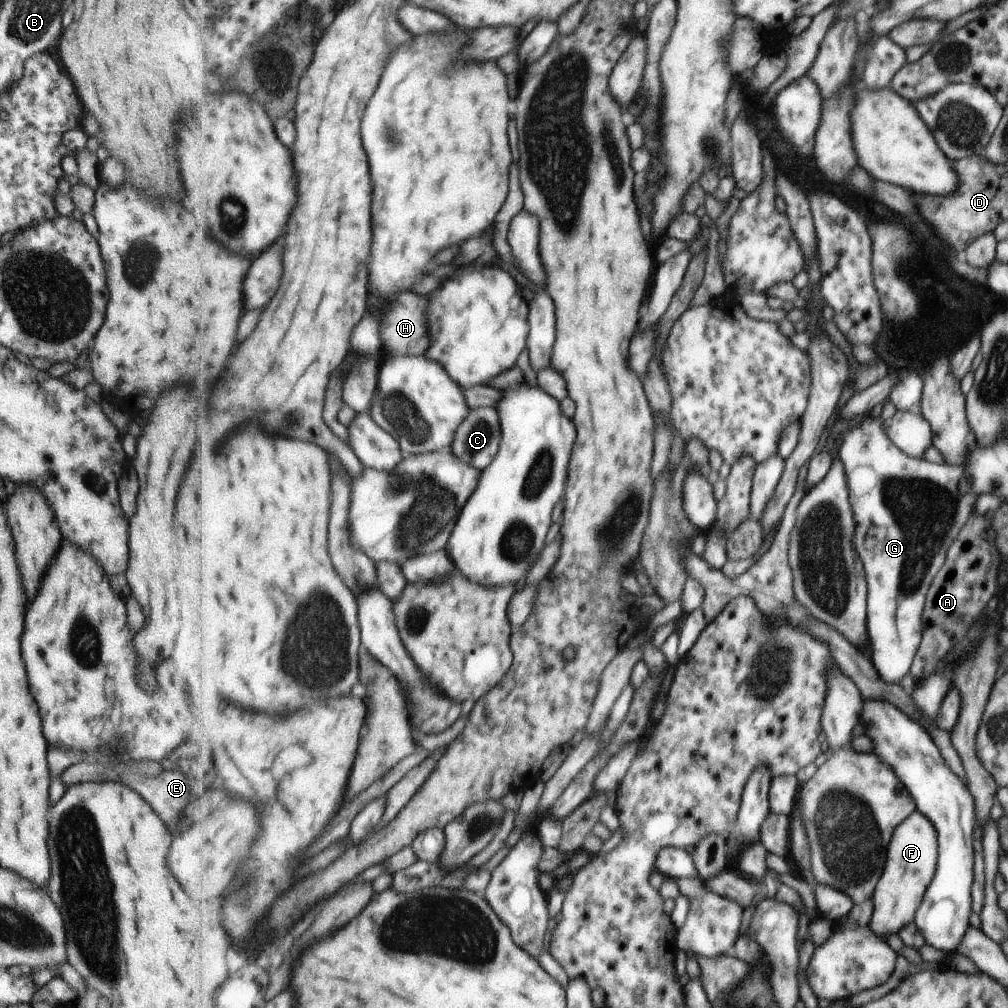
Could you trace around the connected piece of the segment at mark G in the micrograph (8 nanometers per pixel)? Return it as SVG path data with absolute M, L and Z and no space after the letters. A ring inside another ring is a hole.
M867 414L858 422L858 425L839 435L842 435L842 443L837 455L842 460L848 474L850 499L856 513L856 549L857 552L860 552L861 564L863 565L865 578L867 578L867 638L873 640L871 662L873 662L873 666L875 666L875 670L877 670L877 674L883 682L897 682L899 678L903 678L907 674L907 670L911 666L911 660L914 659L915 650L917 650L917 646L920 646L919 632L922 631L920 621L922 620L924 600L927 598L928 588L931 586L937 571L943 566L944 560L947 558L948 548L952 546L953 540L956 539L961 527L964 526L968 516L971 515L977 495L970 490L971 485L965 476L963 465L951 466L947 463L938 465L907 456L888 439L886 432L881 432L881 419L879 417L872 417Z

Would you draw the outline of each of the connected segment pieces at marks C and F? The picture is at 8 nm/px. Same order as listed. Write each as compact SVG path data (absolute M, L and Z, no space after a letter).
M477 407L472 409L468 418L460 424L452 446L447 449L453 451L453 454L465 464L470 464L477 470L484 471L496 459L497 453L500 451L501 439L502 428L498 410L491 407Z
M919 811L907 815L905 820L892 830L891 842L887 846L887 862L870 896L872 911L866 926L875 936L885 940L889 935L897 935L901 927L912 922L924 892L936 872L938 854L939 837L936 835L935 826Z

